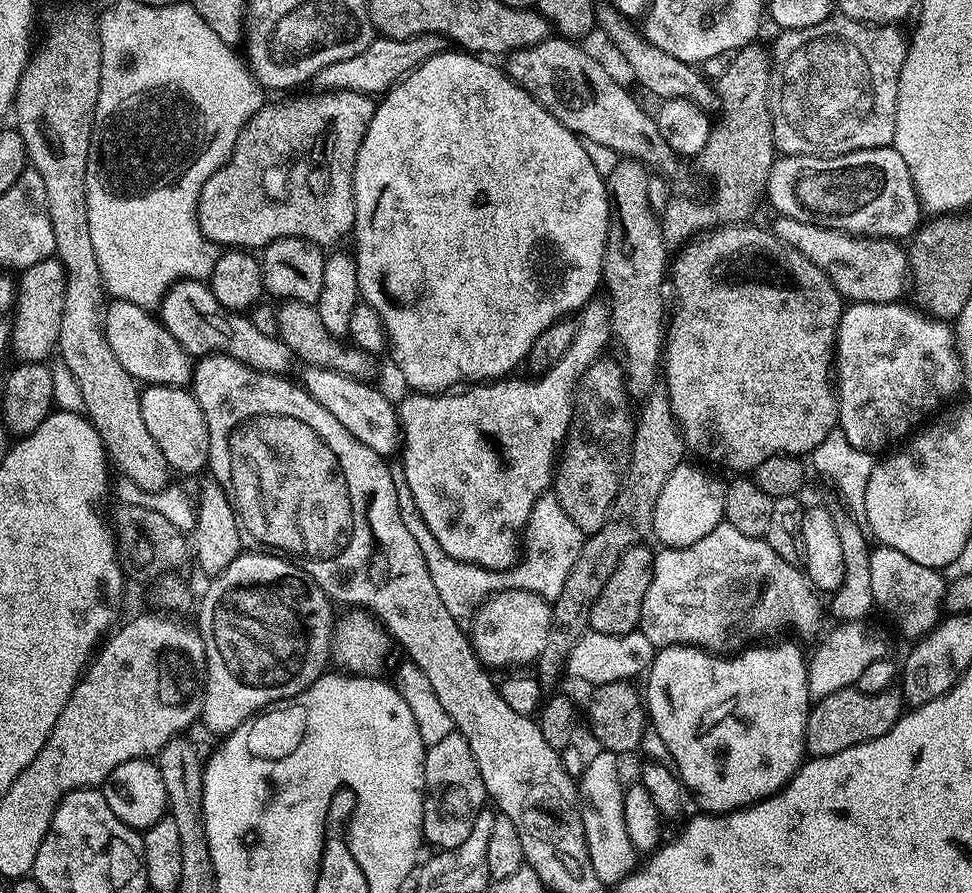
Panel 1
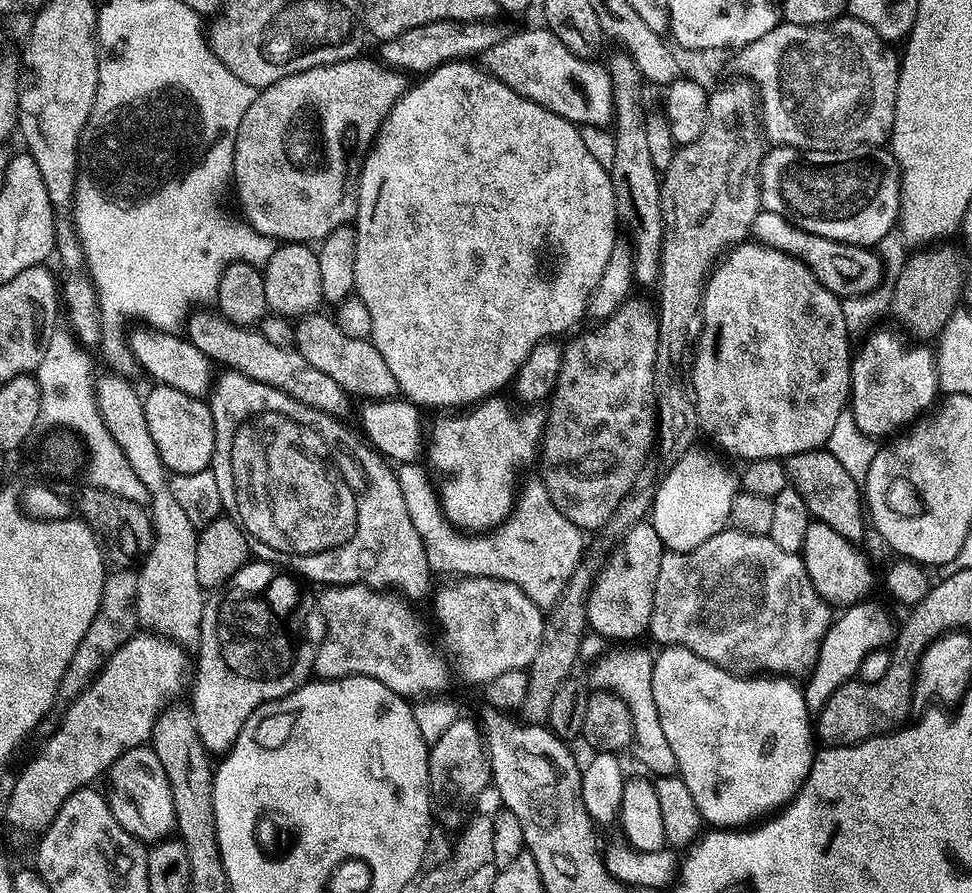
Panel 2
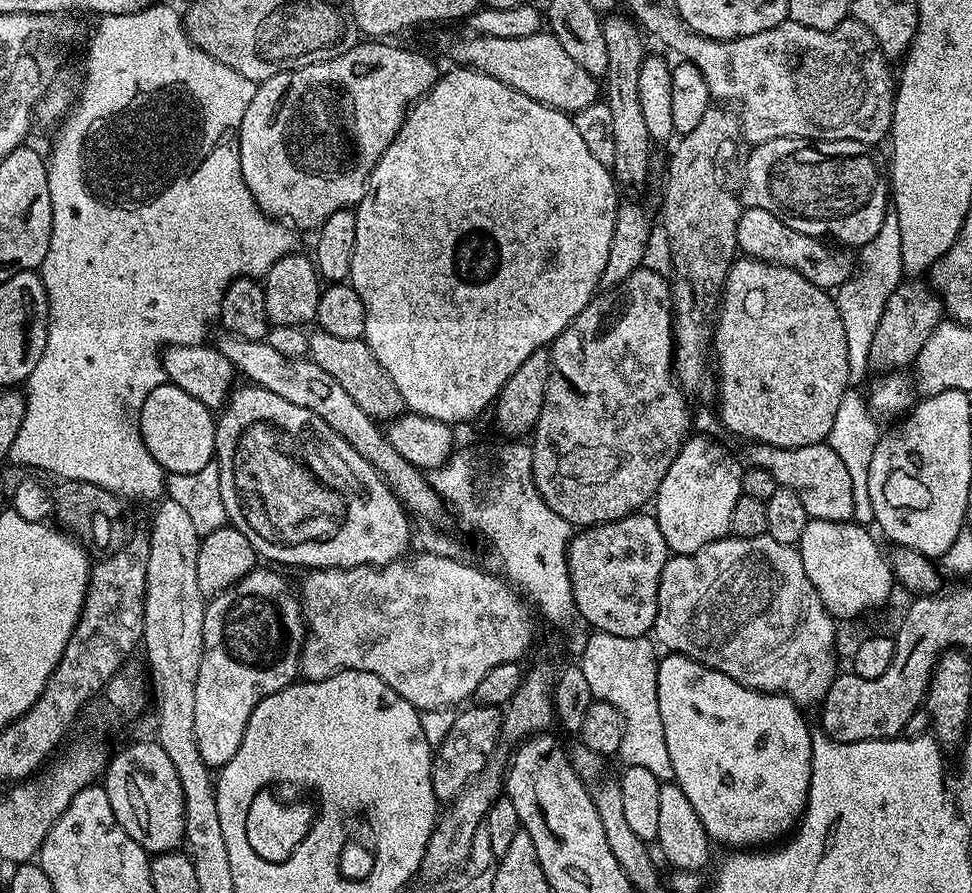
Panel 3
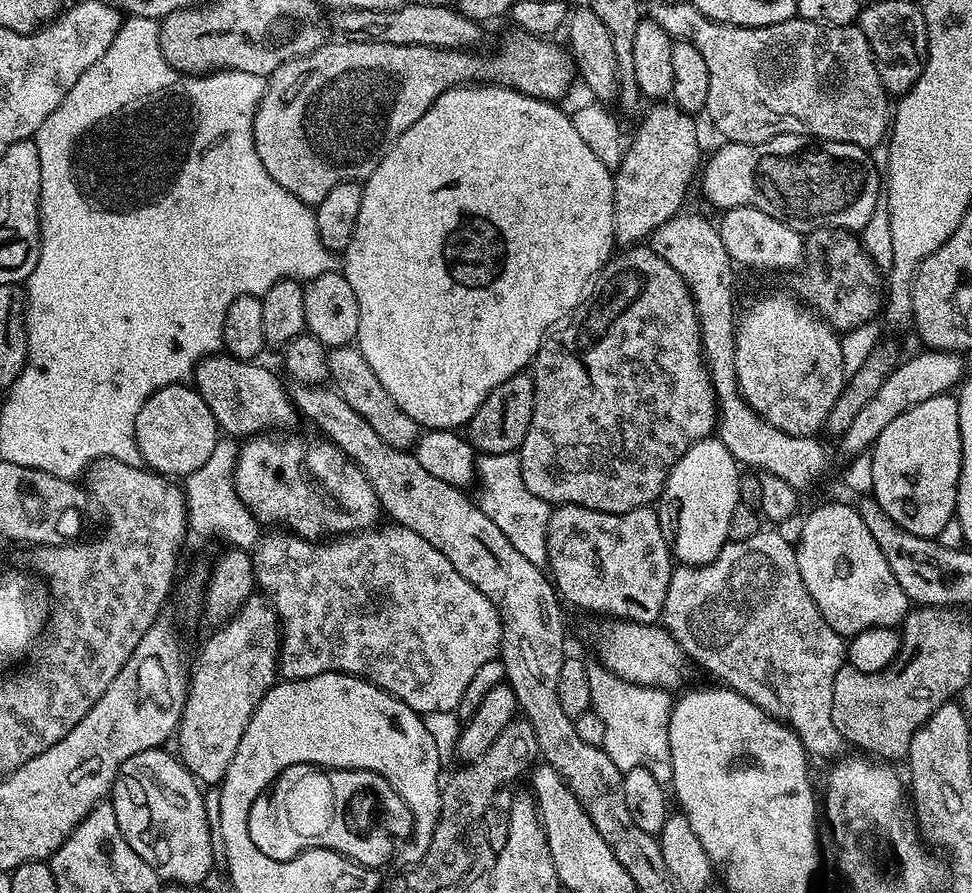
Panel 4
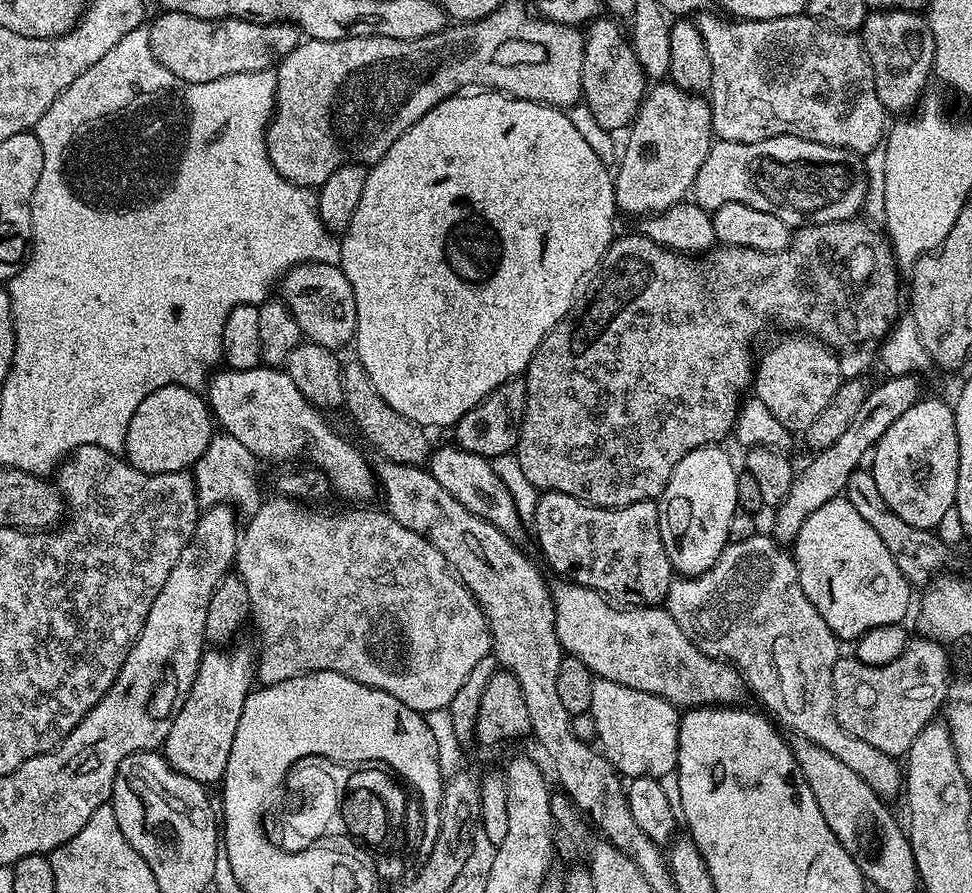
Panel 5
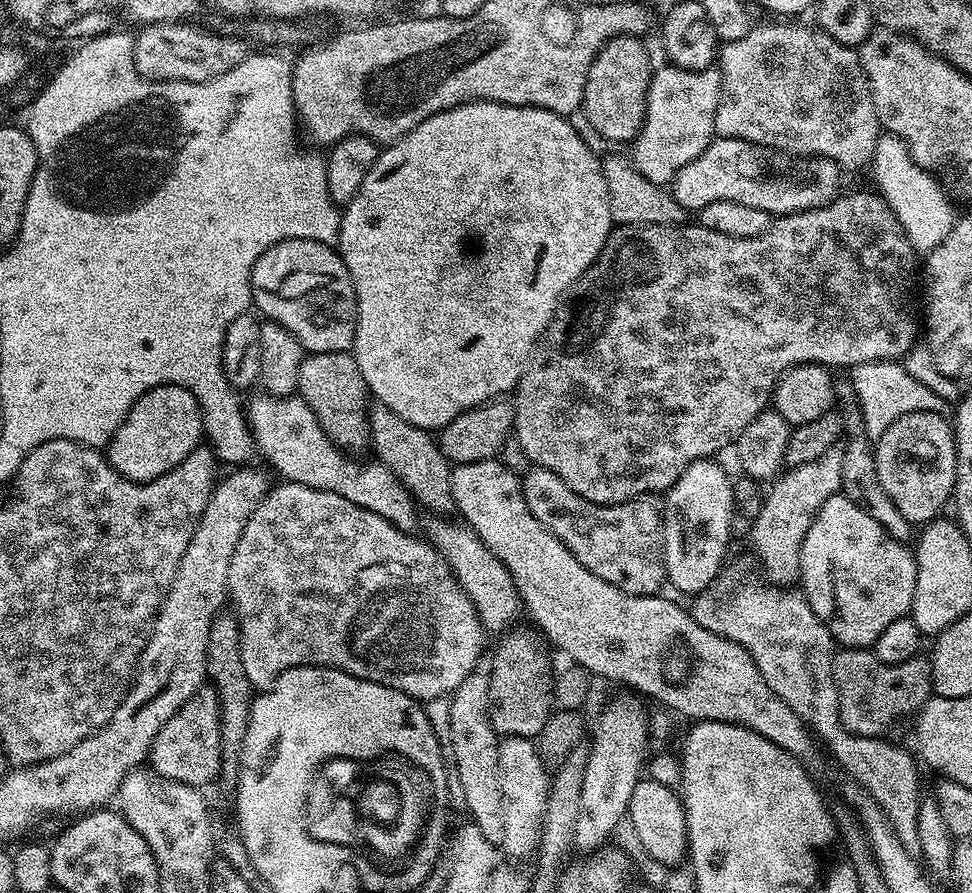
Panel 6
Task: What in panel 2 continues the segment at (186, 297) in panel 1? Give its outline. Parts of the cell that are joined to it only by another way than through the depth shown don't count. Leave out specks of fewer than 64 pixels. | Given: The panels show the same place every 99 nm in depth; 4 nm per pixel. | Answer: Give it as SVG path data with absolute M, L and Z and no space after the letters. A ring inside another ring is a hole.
M200 310L189 311L186 316L186 339L198 350L202 350L202 354L207 356L209 361L217 365L224 364L220 366L242 374L254 382L281 388L287 396L309 404L320 412L334 417L341 415L340 403L346 399L344 389L338 386L338 382L334 382L334 378L330 378L330 374L314 370L314 366L310 366L310 362L306 362L306 358L302 358L302 354L297 352L295 347L273 346L271 342L266 342L266 338L262 338L262 334L255 327L230 322L215 311L196 311Z

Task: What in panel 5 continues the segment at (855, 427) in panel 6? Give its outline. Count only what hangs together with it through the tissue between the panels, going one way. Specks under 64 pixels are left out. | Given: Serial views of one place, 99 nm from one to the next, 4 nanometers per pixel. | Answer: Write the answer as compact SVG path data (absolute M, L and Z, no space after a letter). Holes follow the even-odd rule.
M857 470L850 474L848 484L844 487L843 495L870 522L870 526L882 538L882 543L886 545L886 550L890 550L890 558L898 562L898 570L907 578L908 583L913 586L927 586L945 571L944 563L948 560L950 548L941 542L935 531L918 526L910 526L886 506L882 494L878 494L878 486L874 482L871 471Z

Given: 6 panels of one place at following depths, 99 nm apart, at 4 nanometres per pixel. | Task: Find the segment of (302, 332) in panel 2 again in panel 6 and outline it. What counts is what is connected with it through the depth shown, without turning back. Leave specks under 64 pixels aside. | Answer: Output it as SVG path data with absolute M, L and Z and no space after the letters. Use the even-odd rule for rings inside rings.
M376 402L367 413L370 448L375 459L384 464L408 487L413 500L421 509L429 508L432 514L452 514L456 503L452 497L452 468L443 456L438 440L427 428L419 428L394 414L385 404Z

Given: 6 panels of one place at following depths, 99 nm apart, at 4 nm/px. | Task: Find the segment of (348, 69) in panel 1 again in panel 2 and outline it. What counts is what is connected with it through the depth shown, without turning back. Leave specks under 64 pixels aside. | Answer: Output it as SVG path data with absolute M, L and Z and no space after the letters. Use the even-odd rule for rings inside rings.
M443 20L442 22L426 22L426 26L414 26L414 30L406 30L394 38L383 41L379 45L379 59L389 69L400 74L427 74L444 64L453 62L468 62L473 58L483 57L490 46L494 46L499 40L503 40L505 29L495 28L492 22L477 22L475 24L462 24L456 20Z

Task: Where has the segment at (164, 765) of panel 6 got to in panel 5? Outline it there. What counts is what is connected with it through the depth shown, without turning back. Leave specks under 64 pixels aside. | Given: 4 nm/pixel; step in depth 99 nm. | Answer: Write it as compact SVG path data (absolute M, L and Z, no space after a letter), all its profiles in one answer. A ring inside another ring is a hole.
M236 647L205 651L186 702L178 710L162 745L162 755L174 771L205 786L212 786L215 780L223 781L230 746L234 746L234 730L238 730L242 706L254 688L253 653Z

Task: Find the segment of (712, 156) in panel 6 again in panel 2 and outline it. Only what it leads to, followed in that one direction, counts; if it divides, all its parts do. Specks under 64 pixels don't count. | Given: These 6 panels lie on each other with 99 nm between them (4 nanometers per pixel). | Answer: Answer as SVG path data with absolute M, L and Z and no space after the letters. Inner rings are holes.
M772 146L765 151L760 167L760 203L763 211L782 214L790 223L797 224L802 230L813 232L822 238L844 240L848 244L876 246L887 232L897 227L900 218L900 167L896 165L891 151L884 146L849 148L843 152L801 152L799 148Z

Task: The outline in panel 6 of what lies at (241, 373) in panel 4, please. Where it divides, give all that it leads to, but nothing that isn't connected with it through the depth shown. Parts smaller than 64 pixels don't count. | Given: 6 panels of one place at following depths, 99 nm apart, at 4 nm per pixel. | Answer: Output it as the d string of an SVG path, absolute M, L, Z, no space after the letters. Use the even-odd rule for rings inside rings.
M259 395L249 404L247 401L246 419L252 430L255 447L258 452L260 448L261 454L272 463L273 473L276 471L280 478L290 484L342 494L346 502L354 502L354 506L362 506L362 510L370 510L386 518L386 522L398 530L409 534L417 531L418 505L408 487L386 465L375 458L356 460L360 458L333 444L332 439L322 430L314 410L310 410L310 406L306 406L299 395Z

